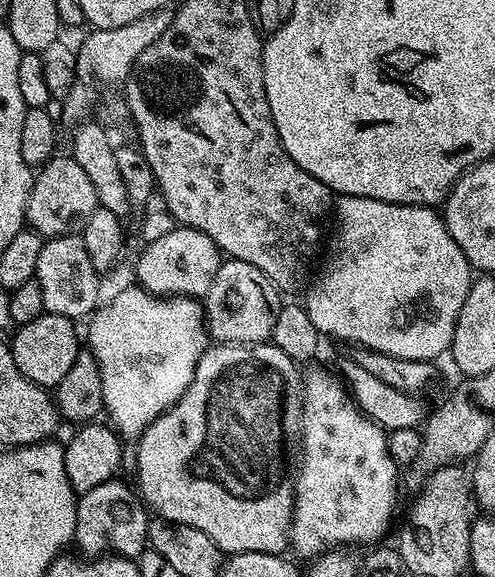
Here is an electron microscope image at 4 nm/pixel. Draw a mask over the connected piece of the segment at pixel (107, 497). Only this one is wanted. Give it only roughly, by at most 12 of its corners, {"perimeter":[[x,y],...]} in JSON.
{"perimeter":[[120,480],[78,499],[74,545],[138,559],[149,510]]}

